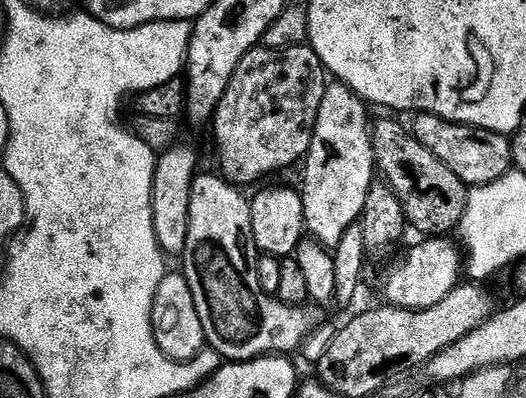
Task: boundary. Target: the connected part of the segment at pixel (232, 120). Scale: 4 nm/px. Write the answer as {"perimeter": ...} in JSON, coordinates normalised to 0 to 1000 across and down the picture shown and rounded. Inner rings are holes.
{"perimeter":[[[584,111],[549,126],[477,126],[452,161],[407,289],[411,362],[418,372],[426,412],[424,440],[449,462],[487,457],[523,427],[540,427],[563,405],[568,410],[584,389],[593,359],[597,312],[605,271],[612,261],[618,214],[620,178],[608,163],[601,133]]]}

